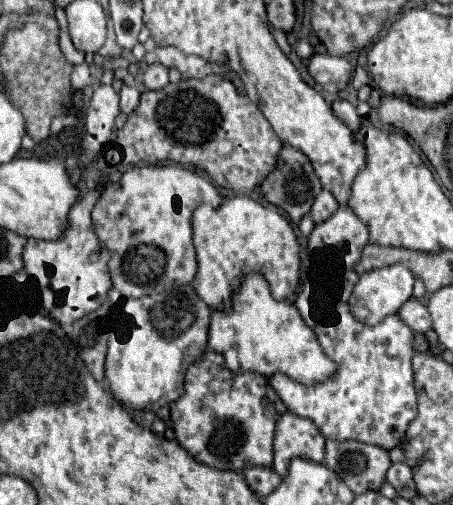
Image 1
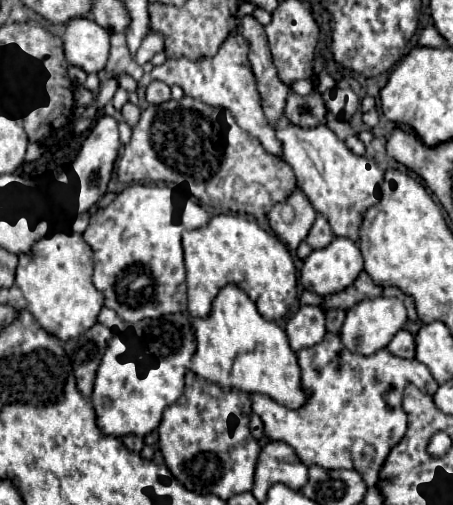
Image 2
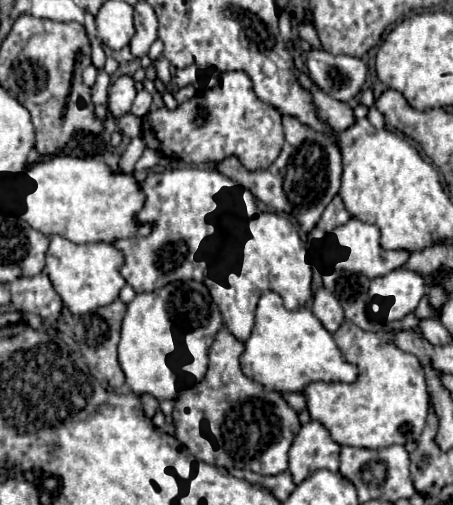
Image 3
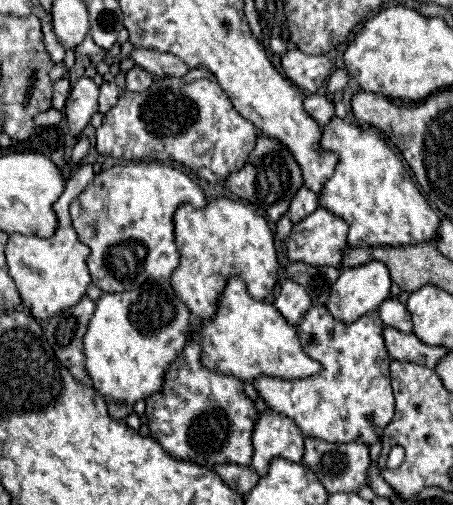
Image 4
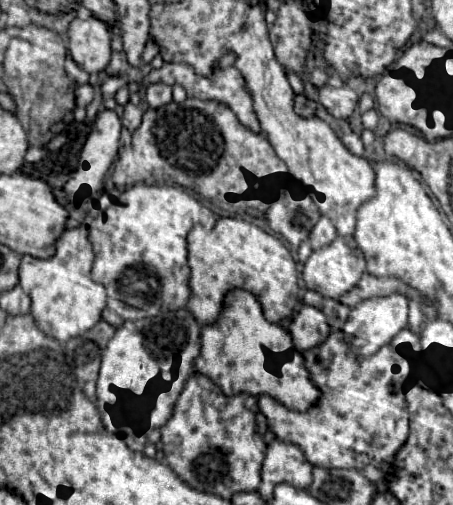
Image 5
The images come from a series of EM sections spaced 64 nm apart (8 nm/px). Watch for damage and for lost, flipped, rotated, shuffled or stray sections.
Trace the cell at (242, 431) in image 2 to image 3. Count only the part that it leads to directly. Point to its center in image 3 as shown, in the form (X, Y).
(216, 420)

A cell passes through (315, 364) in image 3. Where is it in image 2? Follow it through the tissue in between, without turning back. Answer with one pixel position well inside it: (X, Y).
(238, 350)

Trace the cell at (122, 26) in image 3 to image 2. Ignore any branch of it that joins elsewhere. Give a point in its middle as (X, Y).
(87, 44)

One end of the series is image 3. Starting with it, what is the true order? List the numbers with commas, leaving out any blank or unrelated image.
3, 4, 1, 5, 2

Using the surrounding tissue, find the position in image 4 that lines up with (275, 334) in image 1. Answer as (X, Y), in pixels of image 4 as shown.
(250, 333)

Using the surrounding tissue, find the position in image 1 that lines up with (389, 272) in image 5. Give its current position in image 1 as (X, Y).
(390, 243)

